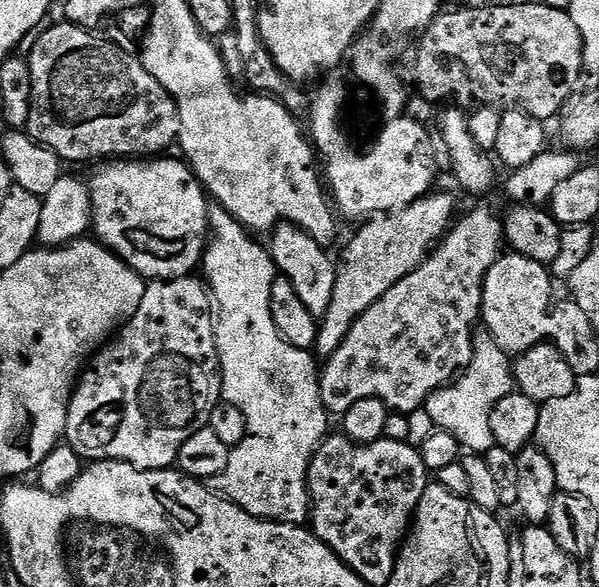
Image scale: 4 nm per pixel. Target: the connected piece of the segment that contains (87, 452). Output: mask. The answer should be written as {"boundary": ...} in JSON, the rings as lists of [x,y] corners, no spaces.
{"boundary":[[[188,276],[148,281],[147,291],[135,315],[127,319],[122,329],[90,359],[89,365],[82,371],[71,396],[71,406],[67,410],[65,431],[66,441],[79,453],[80,459],[91,462],[127,462],[137,470],[166,470],[178,463],[181,444],[185,444],[185,440],[189,440],[189,436],[193,436],[193,432],[210,427],[213,408],[218,406],[221,401],[223,376],[219,372],[219,353],[215,347],[213,299],[206,285],[198,277],[196,278]]]}

